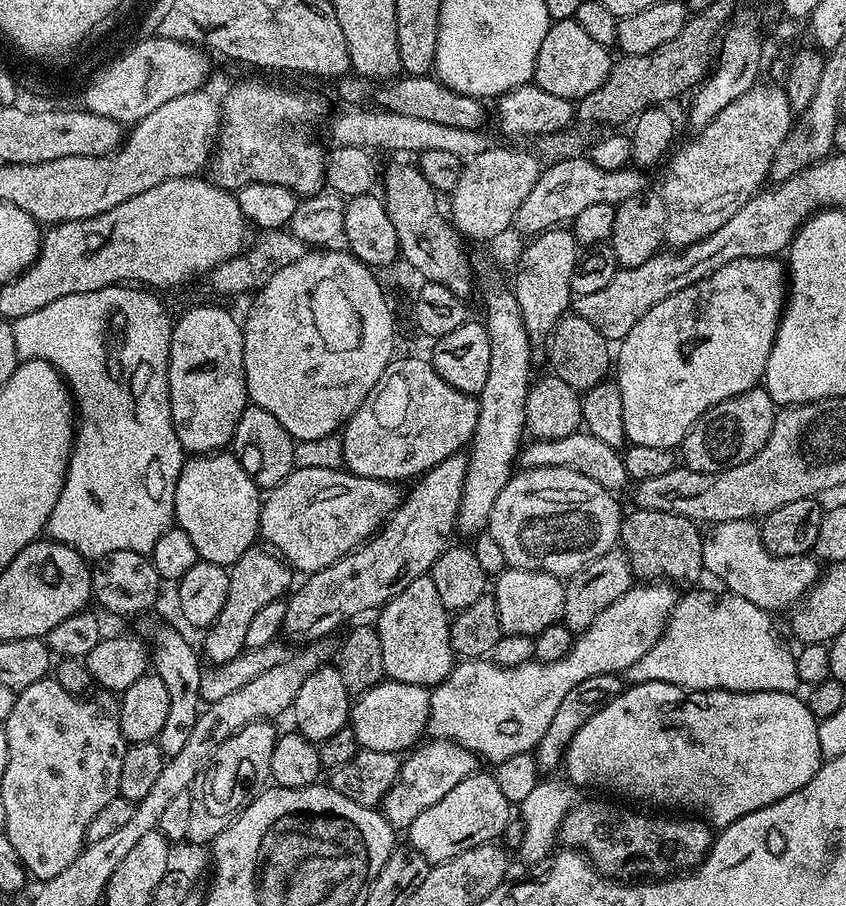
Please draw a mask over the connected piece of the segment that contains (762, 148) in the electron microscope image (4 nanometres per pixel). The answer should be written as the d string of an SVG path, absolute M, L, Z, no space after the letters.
M760 82L756 87L746 90L742 98L734 98L726 110L719 112L706 127L699 129L693 135L696 137L676 157L673 155L667 161L664 188L659 189L666 206L665 245L672 250L685 248L706 238L706 234L714 234L722 222L734 218L734 214L738 214L738 210L742 210L742 206L746 206L746 202L750 202L750 198L765 187L778 154L778 146L782 146L793 127L794 113L787 91L781 85L779 88L776 84Z

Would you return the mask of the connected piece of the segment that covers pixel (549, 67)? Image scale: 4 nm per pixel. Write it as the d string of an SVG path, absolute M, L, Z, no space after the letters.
M575 18L549 23L546 39L538 50L534 82L549 94L579 102L586 98L586 94L594 94L594 90L606 82L614 63L614 56L608 52L611 51L605 45L594 42L594 38L590 38L590 34L578 26Z

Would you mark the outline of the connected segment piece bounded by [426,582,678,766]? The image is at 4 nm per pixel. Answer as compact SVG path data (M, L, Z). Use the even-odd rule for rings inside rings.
M640 582L631 588L626 594L622 594L622 598L618 598L618 602L610 602L610 606L606 606L606 610L602 610L602 614L598 614L598 618L594 618L594 622L590 622L590 626L585 632L579 633L573 639L572 648L562 658L557 660L539 661L535 658L528 661L527 664L504 667L493 662L488 658L464 658L453 667L449 674L441 684L437 684L430 692L430 714L428 715L427 735L433 740L449 740L458 746L462 746L466 750L470 750L481 761L489 760L492 766L502 763L506 758L514 758L514 754L522 754L523 752L532 752L538 746L538 742L542 738L542 734L546 734L546 730L550 730L550 722L554 722L554 714L558 714L558 706L562 706L562 698L566 698L566 694L570 694L570 690L574 690L574 686L578 686L578 682L586 682L586 678L594 678L598 674L617 674L627 673L630 666L634 666L634 662L638 662L638 658L642 658L642 654L646 654L652 650L654 642L658 642L658 638L664 633L664 628L668 624L668 620L672 616L672 611L676 608L678 592L673 585L667 582Z

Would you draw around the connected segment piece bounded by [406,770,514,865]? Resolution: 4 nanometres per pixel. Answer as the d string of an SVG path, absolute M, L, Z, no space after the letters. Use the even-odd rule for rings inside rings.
M477 770L474 775L467 776L465 780L458 782L458 786L454 786L454 790L450 790L450 794L446 794L446 798L442 798L442 802L434 802L434 806L430 806L430 810L422 810L422 814L418 814L418 818L414 818L414 822L406 830L407 843L414 850L418 850L418 854L422 854L429 865L441 864L474 846L499 841L503 831L506 830L508 820L513 816L513 805L503 797L495 775L488 773L487 776L484 770Z

